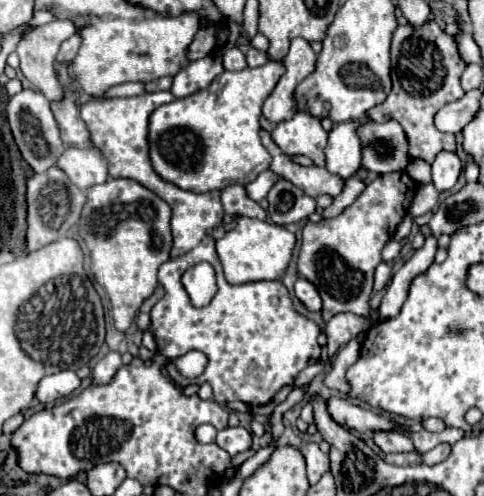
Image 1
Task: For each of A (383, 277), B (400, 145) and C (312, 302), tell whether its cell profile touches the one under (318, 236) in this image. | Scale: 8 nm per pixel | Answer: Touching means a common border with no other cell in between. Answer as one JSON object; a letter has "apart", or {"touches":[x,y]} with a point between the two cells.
{"A":{"touches":[373,275]},"B":{"touches":[391,172]},"C":{"touches":[316,289]}}

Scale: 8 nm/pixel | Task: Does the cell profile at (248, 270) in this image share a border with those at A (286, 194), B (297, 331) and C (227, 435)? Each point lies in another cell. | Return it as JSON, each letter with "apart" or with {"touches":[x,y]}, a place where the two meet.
{"A":{"touches":[275,223]},"B":{"touches":[237,283]},"C":"apart"}

